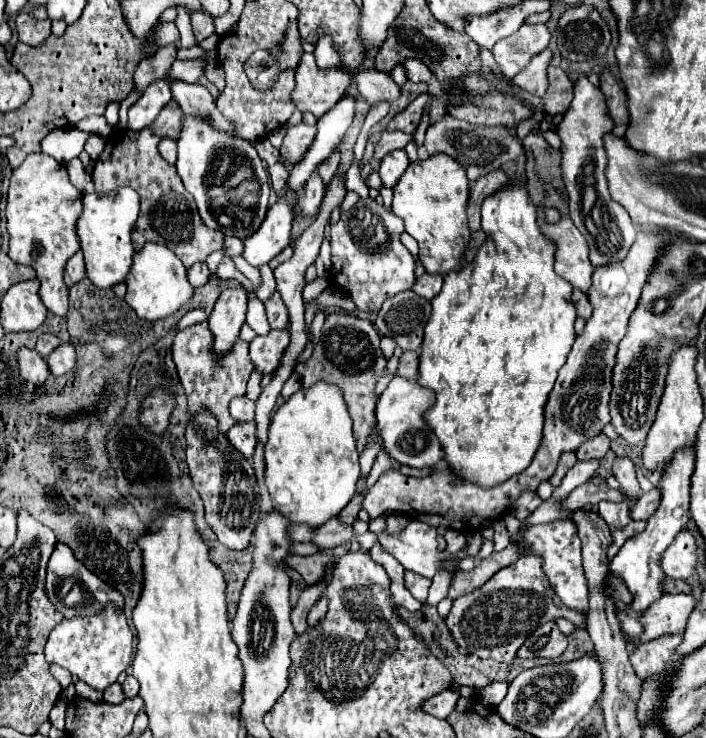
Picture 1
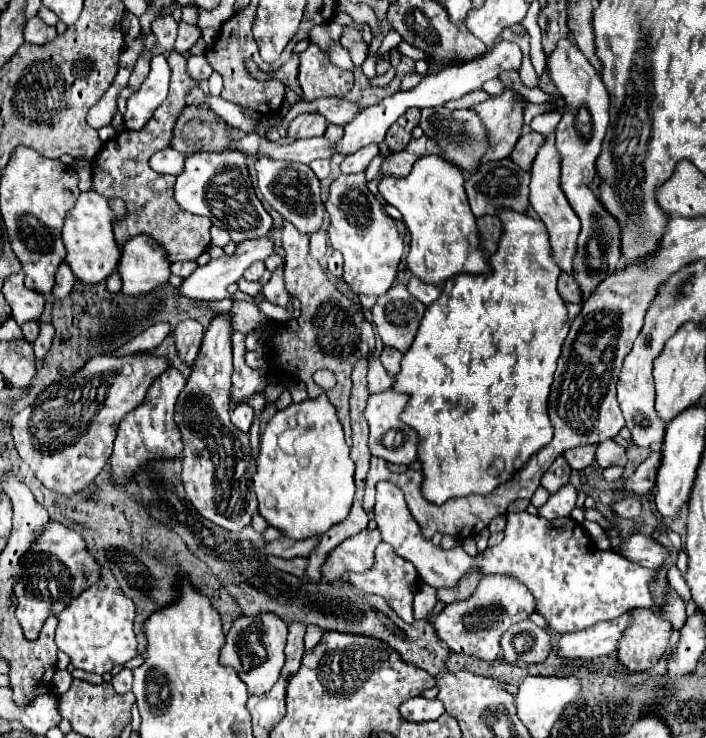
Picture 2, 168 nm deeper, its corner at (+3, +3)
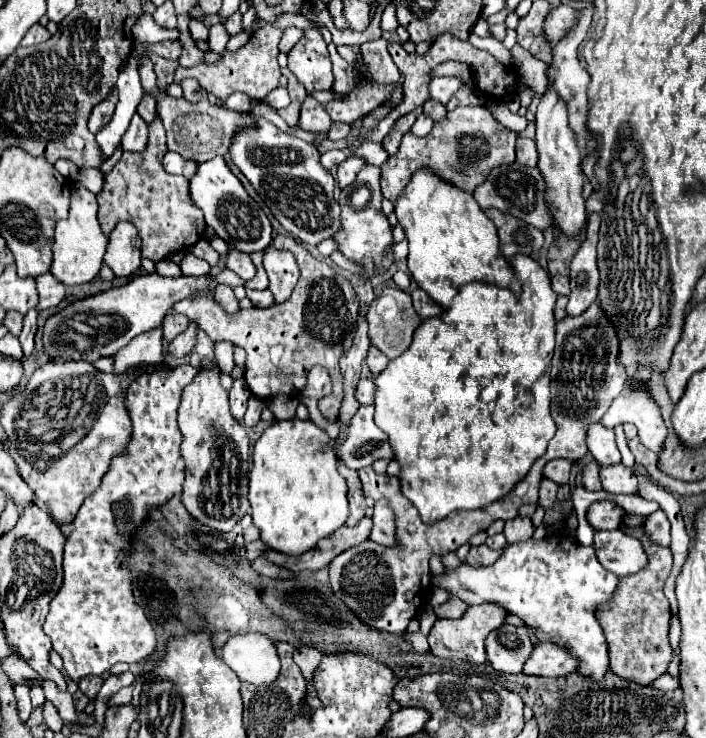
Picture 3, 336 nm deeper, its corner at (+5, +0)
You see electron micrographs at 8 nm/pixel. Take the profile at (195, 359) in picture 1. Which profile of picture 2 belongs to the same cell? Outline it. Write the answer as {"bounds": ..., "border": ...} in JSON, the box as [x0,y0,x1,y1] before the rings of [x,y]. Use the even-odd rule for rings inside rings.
{"bounds":[173,319,203,365],"border":[[[185,319],[175,325],[173,337],[175,337],[175,345],[177,345],[179,355],[189,365],[193,365],[193,357],[197,357],[197,351],[203,341],[203,327],[195,319]]]}

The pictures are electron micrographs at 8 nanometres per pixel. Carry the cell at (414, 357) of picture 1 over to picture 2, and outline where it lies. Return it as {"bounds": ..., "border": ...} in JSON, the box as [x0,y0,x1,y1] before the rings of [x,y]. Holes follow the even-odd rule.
{"bounds":[379,347,403,379],"border":[[[383,347],[383,351],[381,351],[379,359],[381,359],[381,363],[383,363],[383,367],[391,379],[395,379],[397,371],[401,367],[401,357],[403,357],[403,353],[395,351],[393,347]]]}

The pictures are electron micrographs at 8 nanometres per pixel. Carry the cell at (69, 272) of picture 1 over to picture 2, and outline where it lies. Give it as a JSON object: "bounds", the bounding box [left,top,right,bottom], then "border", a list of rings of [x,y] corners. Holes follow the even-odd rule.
{"bounds":[51,263,75,299],"border":[[[61,263],[61,267],[55,273],[55,285],[53,285],[53,291],[51,291],[53,299],[65,299],[71,293],[73,285],[75,285],[73,273],[69,271],[69,267],[65,267],[65,263]]]}

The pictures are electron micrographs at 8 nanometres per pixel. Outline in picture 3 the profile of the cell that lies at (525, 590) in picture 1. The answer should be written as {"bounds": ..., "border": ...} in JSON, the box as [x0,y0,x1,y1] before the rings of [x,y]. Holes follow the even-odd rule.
{"bounds":[429,602,509,664],"border":[[[485,602],[479,606],[469,606],[467,612],[457,620],[439,618],[429,632],[431,652],[439,658],[463,660],[463,662],[471,662],[471,664],[485,664],[487,662],[485,638],[487,638],[487,634],[491,634],[493,630],[497,630],[499,626],[503,626],[507,622],[507,614],[509,612],[503,610],[503,606],[493,606],[493,604]]]}

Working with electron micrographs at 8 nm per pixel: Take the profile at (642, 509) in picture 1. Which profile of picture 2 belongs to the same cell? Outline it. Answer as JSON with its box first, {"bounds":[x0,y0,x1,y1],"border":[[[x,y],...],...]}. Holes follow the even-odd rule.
{"bounds":[611,497,641,519],"border":[[[627,497],[627,499],[621,499],[621,501],[615,501],[611,505],[613,513],[621,519],[635,519],[639,513],[641,513],[641,501],[635,499],[635,497]]]}

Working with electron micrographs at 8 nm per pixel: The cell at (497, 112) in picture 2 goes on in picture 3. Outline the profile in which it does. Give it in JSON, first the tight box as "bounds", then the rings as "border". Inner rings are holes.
{"bounds":[381,106,517,202],"border":[[[485,106],[455,108],[443,122],[437,122],[425,138],[417,138],[411,132],[403,136],[399,152],[389,156],[381,166],[381,192],[385,198],[395,202],[395,198],[411,180],[413,172],[423,166],[431,168],[437,176],[463,188],[465,192],[473,192],[475,186],[485,182],[487,174],[495,166],[515,162],[515,140],[517,132],[495,120],[493,114],[485,110]]]}

